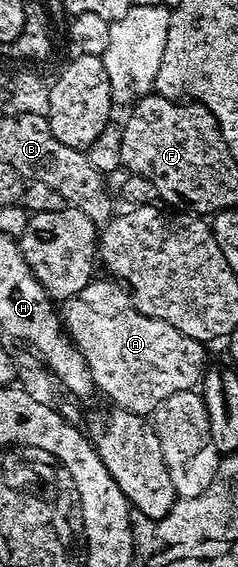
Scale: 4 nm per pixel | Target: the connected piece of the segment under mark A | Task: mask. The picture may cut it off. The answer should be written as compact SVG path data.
M93 280L86 288L82 288L82 292L67 299L63 303L64 310L62 306L62 325L73 344L80 349L88 365L93 387L99 393L101 390L113 402L113 407L129 410L134 416L148 416L158 408L158 404L162 404L162 400L166 400L166 396L199 387L206 369L206 346L178 332L178 328L166 324L166 320L154 320L138 312L128 293L115 280L107 281Z

